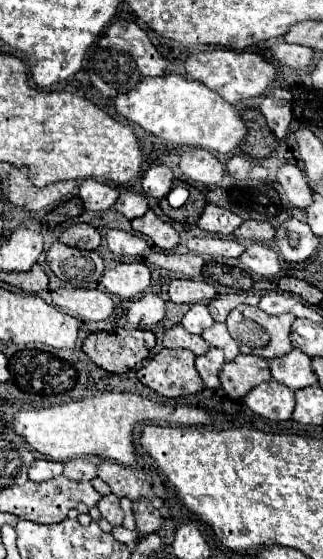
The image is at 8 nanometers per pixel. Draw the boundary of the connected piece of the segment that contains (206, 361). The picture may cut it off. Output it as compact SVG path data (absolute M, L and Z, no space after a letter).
M211 348L207 354L195 358L195 366L207 388L219 388L219 370L223 368L223 350Z

